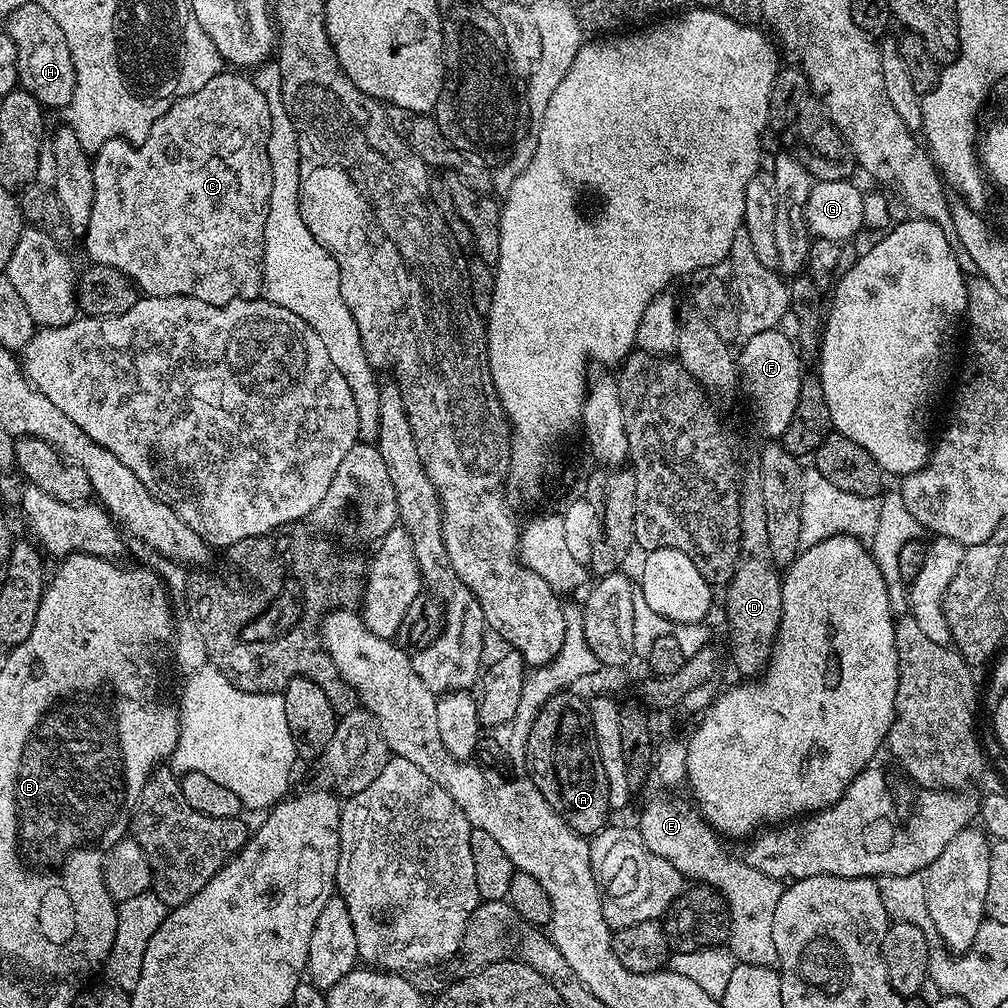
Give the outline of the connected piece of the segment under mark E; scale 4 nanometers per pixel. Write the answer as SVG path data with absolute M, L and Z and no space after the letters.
M662 796L654 799L643 810L640 816L640 824L638 823L638 831L644 844L652 853L658 854L671 862L675 869L685 876L685 879L692 880L695 877L693 880L713 887L723 896L727 902L728 916L731 918L726 944L737 963L773 967L779 961L774 945L773 926L775 909L785 890L783 881L770 878L768 874L764 874L757 868L750 867L739 857L732 858L722 848L721 839L715 829L709 827L699 811L690 802L689 804L678 798Z

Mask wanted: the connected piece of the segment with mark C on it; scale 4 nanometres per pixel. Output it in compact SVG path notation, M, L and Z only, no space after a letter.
M222 70L217 76L210 78L210 82L206 82L206 86L202 86L202 90L194 90L194 94L186 94L177 98L170 106L170 110L166 110L166 114L162 114L162 118L158 118L158 122L154 122L146 142L133 146L127 140L108 140L102 147L95 149L94 155L91 157L92 173L94 174L94 202L90 210L90 222L82 232L84 248L88 251L89 256L87 259L91 263L105 264L122 274L126 274L126 278L131 280L137 289L146 296L189 296L190 298L198 298L202 302L210 302L211 304L229 304L235 300L254 300L261 295L264 282L264 231L266 230L270 186L272 185L272 171L270 170L268 155L266 154L266 142L270 134L270 106L266 106L266 98L262 94L262 90L258 90L256 80L252 78L247 80L244 76L247 75L241 74L236 70Z

